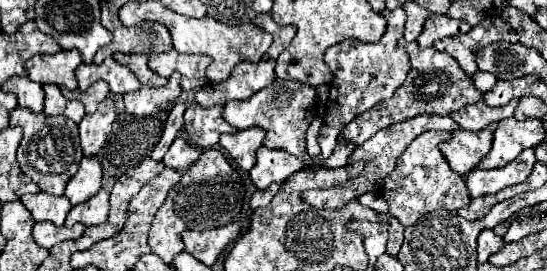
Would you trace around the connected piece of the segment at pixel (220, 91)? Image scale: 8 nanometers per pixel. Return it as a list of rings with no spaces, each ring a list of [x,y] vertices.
[[[260,60],[260,62],[240,62],[228,80],[222,82],[208,82],[202,86],[194,98],[200,106],[210,108],[216,104],[226,104],[230,100],[246,100],[258,90],[272,84],[276,78],[274,74],[274,60]]]

